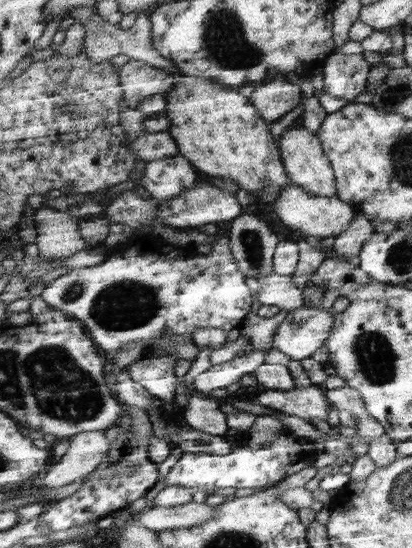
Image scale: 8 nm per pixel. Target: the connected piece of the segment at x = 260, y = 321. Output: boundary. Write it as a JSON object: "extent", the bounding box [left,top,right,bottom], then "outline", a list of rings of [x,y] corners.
{"extent":[239,310,288,351],"outline":[[[283,310],[275,317],[264,318],[257,312],[251,312],[245,318],[243,325],[239,327],[239,331],[241,335],[250,338],[251,349],[257,348],[269,351],[274,347],[275,334],[287,314],[288,311]]]}

